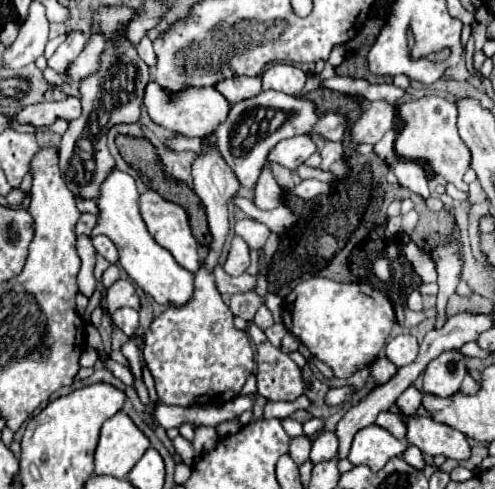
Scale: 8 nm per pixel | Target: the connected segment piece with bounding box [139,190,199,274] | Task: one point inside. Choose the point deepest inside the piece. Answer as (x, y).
(166, 221)

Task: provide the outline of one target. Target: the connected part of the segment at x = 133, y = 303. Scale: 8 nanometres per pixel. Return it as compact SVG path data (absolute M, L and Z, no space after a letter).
M117 280L107 288L107 304L109 304L109 312L129 306L129 308L139 308L139 298L135 294L135 288L129 280Z

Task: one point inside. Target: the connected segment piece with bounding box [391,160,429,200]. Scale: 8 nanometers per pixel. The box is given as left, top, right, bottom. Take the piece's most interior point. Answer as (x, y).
(411, 175)

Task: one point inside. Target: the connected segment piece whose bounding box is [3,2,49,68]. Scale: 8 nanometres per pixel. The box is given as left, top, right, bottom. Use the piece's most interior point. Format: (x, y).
(30, 43)

